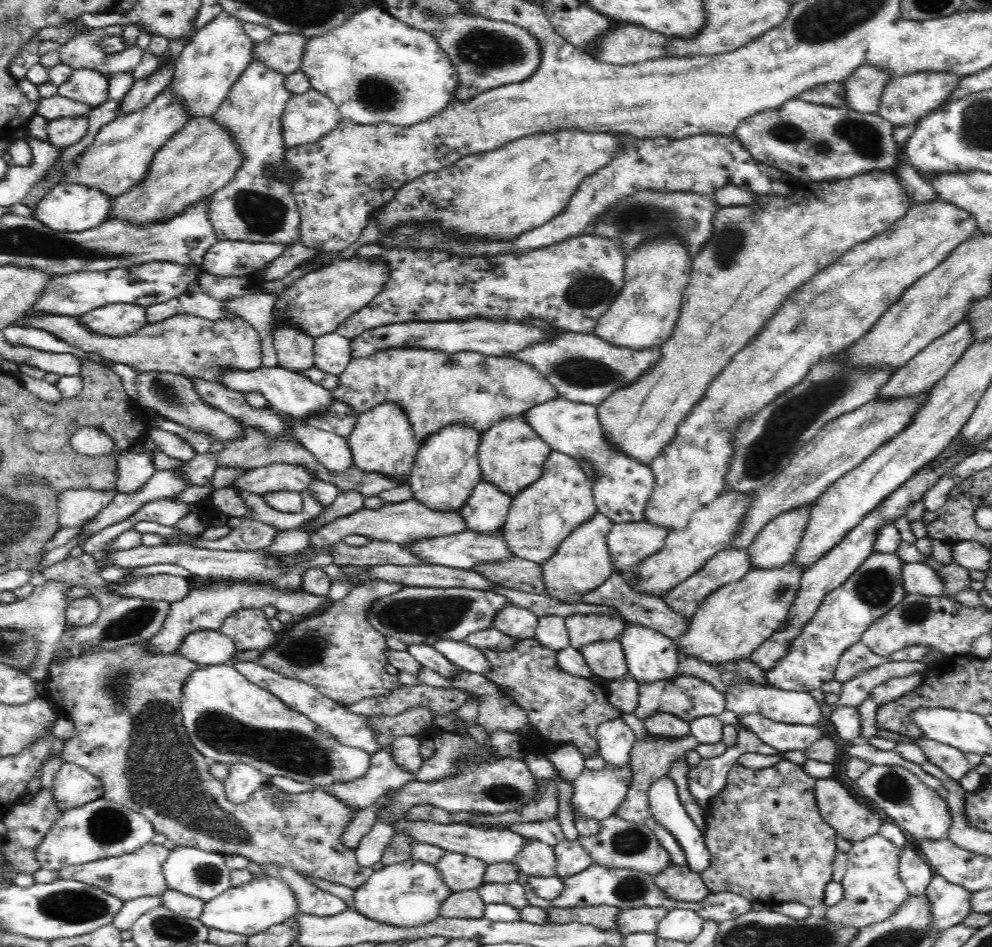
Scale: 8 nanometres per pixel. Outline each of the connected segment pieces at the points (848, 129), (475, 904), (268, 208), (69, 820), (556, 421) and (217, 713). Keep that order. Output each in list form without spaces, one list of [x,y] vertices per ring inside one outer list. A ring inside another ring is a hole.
[[[790,99],[775,109],[763,110],[745,118],[733,133],[742,146],[758,162],[763,162],[796,177],[800,182],[845,179],[871,170],[894,168],[900,162],[900,150],[894,137],[894,125],[876,113],[860,113],[850,108],[830,107],[803,100]]]
[[[476,889],[456,892],[442,903],[440,915],[444,918],[484,918],[484,906],[480,893]]]
[[[253,58],[213,114],[244,153],[242,168],[234,178],[210,195],[208,217],[216,240],[282,243],[286,247],[299,241],[301,218],[292,189],[273,178],[285,160],[282,115],[293,95],[286,89],[286,75]]]
[[[104,797],[70,808],[52,826],[36,848],[40,869],[60,871],[66,866],[81,865],[104,858],[132,854],[149,844],[157,834],[154,826],[140,812],[118,805]]]
[[[558,398],[530,408],[524,417],[528,425],[552,447],[552,450],[584,461],[596,471],[593,497],[597,512],[606,515],[613,523],[638,522],[644,519],[644,510],[655,482],[651,466],[635,460],[608,441],[602,431],[602,423],[598,421],[596,407]]]
[[[228,662],[219,665],[202,665],[190,673],[183,684],[178,702],[182,720],[190,743],[206,757],[208,762],[222,764],[244,763],[269,776],[290,777],[298,782],[329,785],[363,777],[371,765],[371,754],[360,748],[338,742],[330,733],[319,729],[305,714],[290,710],[278,697],[250,682]]]

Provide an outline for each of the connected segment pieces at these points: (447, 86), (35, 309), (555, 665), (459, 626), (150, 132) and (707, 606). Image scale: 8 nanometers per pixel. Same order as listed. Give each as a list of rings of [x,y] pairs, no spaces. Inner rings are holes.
[[[372,6],[356,13],[342,26],[318,34],[306,42],[300,71],[310,77],[312,89],[324,93],[338,107],[341,116],[356,125],[387,122],[408,127],[424,122],[448,106],[455,99],[458,73],[436,39],[422,29],[408,26],[393,17],[384,7]]]
[[[146,262],[126,268],[112,268],[105,271],[82,271],[56,275],[42,290],[40,298],[26,310],[20,319],[34,313],[52,313],[80,317],[90,310],[116,303],[134,303],[148,308],[154,304],[169,301],[187,292],[190,282],[197,279],[200,266],[186,266],[177,262]]]
[[[534,638],[517,639],[514,646],[508,650],[481,648],[481,651],[491,664],[490,670],[483,675],[497,684],[506,696],[511,696],[511,699],[520,708],[526,710],[529,727],[533,726],[538,731],[536,738],[532,738],[527,731],[524,733],[530,754],[545,754],[551,747],[560,744],[573,744],[585,759],[599,755],[598,726],[621,716],[620,711],[608,701],[608,691],[605,686],[598,685],[589,678],[575,677],[564,672],[559,667],[558,652],[541,645]]]
[[[404,586],[398,592],[378,599],[365,622],[384,636],[398,638],[406,645],[433,646],[441,640],[464,641],[469,634],[492,627],[494,616],[512,604],[504,595],[491,590]]]
[[[168,86],[147,104],[145,109],[120,115],[113,120],[114,122],[105,125],[95,136],[92,146],[82,156],[76,156],[70,162],[56,158],[52,169],[58,167],[62,171],[62,182],[94,187],[111,197],[126,194],[146,178],[154,154],[174,137],[174,134],[183,130],[190,119],[184,101],[180,97],[174,97],[174,91]]]
[[[790,561],[781,567],[751,569],[738,582],[730,582],[707,596],[696,609],[686,634],[675,641],[684,653],[715,665],[737,661],[751,654],[788,620],[790,606],[800,590],[800,565]]]

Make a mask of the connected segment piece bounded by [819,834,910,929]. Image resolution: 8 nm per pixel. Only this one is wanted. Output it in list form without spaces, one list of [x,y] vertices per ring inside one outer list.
[[[880,834],[852,843],[852,849],[848,852],[848,868],[841,881],[844,896],[837,904],[824,907],[819,912],[836,926],[860,929],[890,918],[910,896],[899,876],[899,854],[900,850],[894,843]]]

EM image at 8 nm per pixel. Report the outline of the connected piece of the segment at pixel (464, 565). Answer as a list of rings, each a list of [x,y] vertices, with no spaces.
[[[502,527],[491,533],[478,533],[467,529],[458,534],[424,539],[422,542],[406,543],[404,548],[410,549],[416,557],[430,561],[430,564],[446,566],[455,569],[472,569],[486,562],[500,562],[514,557],[512,550],[506,545]]]

